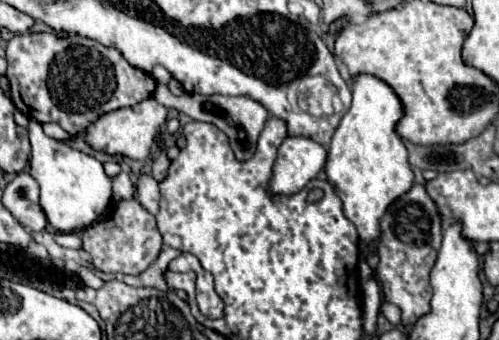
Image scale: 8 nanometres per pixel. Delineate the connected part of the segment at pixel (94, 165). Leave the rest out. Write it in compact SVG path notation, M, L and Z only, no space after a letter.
M34 119L28 123L28 137L32 145L30 175L40 185L40 207L50 227L58 233L72 233L96 223L110 205L112 197L112 183L110 177L104 173L102 163L78 149L72 149L64 141L48 137L42 131L42 125Z

